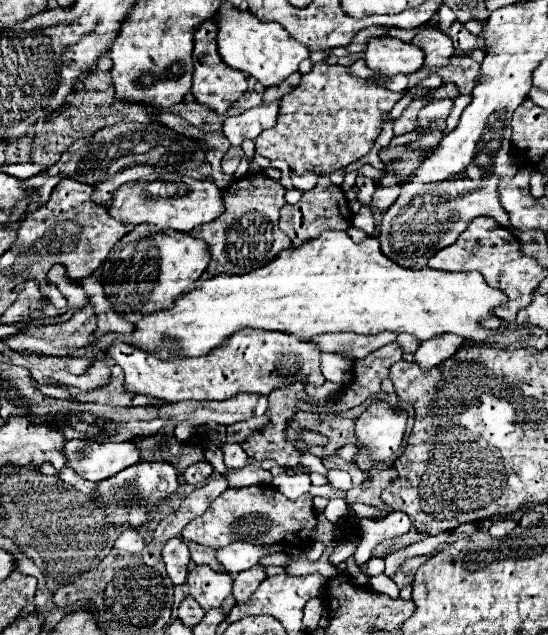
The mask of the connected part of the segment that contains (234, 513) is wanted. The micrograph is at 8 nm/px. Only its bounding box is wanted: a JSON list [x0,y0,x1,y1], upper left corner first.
[181,484,315,550]

